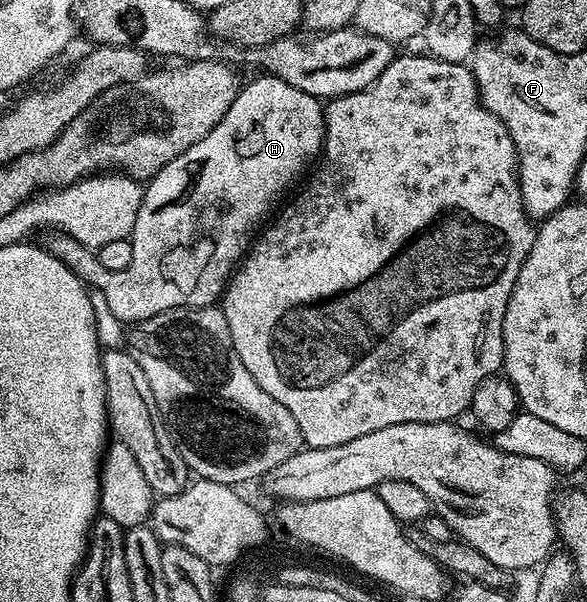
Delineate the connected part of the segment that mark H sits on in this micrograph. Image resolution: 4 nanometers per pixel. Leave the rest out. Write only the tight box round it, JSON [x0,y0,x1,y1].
[47,77,324,324]

